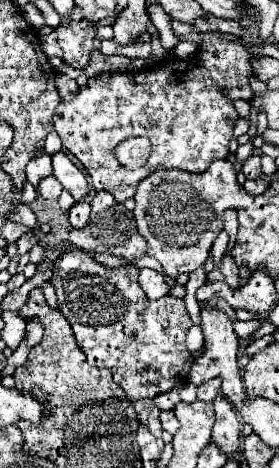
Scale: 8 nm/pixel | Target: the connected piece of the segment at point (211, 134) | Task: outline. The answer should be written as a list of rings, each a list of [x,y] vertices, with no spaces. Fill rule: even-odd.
[[[172,20],[172,30],[180,40],[194,42],[198,46],[196,54],[182,60],[182,58],[168,58],[158,60],[146,70],[124,70],[124,72],[104,72],[96,78],[90,78],[86,86],[70,102],[62,102],[60,108],[54,112],[54,130],[64,142],[64,148],[74,154],[80,164],[86,168],[92,184],[96,190],[108,190],[118,202],[126,202],[134,198],[134,192],[148,176],[158,168],[178,168],[186,172],[206,172],[212,160],[224,160],[228,156],[228,142],[232,138],[234,124],[238,120],[238,112],[234,108],[234,100],[252,100],[254,90],[250,88],[252,78],[252,54],[242,42],[234,42],[224,38],[218,32],[196,32],[190,24],[180,20]],[[220,86],[226,88],[226,96],[220,94]],[[132,136],[146,136],[152,142],[152,154],[148,162],[138,170],[122,168],[116,162],[114,148],[126,138]]]

